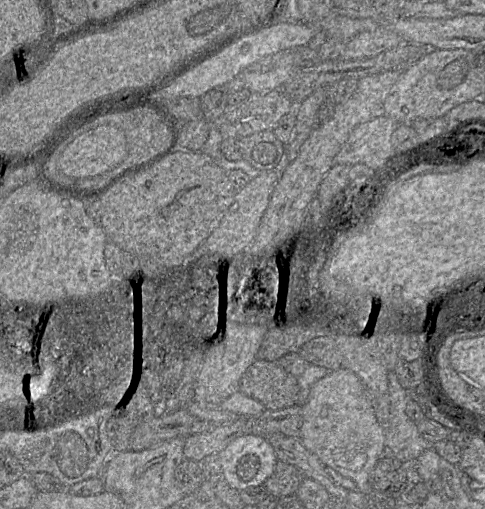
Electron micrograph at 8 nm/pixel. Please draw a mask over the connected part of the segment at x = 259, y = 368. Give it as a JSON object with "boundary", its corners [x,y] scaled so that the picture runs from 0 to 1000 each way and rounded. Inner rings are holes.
{"boundary":[[[526,707],[499,739],[493,768],[540,792],[551,806],[579,806],[612,794],[614,741],[590,731],[571,711]]]}

